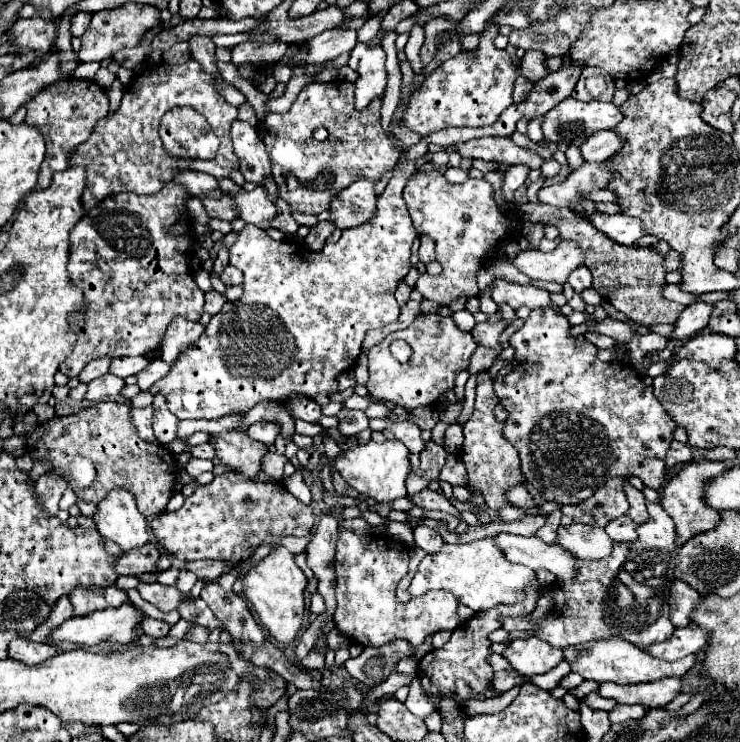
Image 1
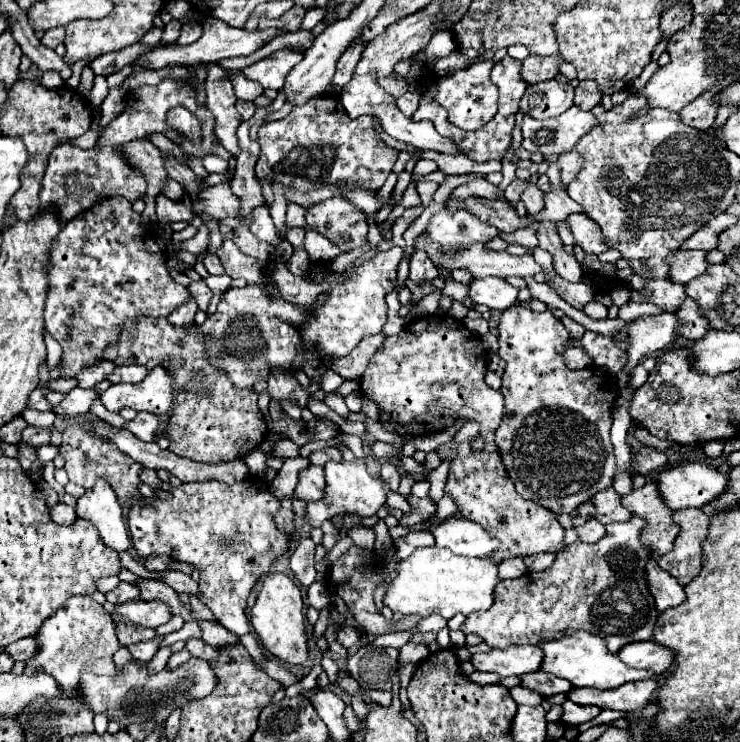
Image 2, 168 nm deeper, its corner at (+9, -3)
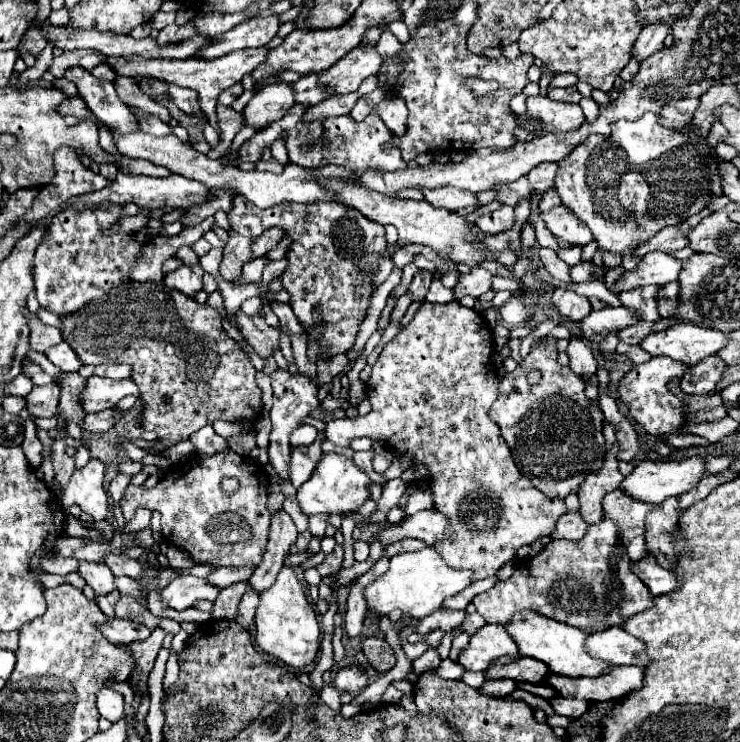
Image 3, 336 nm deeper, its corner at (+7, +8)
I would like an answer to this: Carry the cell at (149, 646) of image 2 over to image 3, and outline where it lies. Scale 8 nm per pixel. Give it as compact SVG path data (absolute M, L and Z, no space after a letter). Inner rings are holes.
M112 617L104 621L102 625L98 625L98 629L102 629L102 635L110 643L134 643L134 641L144 641L150 637L148 627L128 619L120 619L120 617Z

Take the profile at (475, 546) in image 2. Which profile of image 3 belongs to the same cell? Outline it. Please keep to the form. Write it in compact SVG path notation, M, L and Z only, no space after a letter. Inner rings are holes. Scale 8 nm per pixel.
M432 509L430 511L420 511L412 517L402 519L396 525L390 525L390 527L382 529L378 535L368 539L368 543L380 541L380 545L392 545L392 543L398 543L406 537L414 537L414 539L422 539L426 545L434 545L436 541L444 539L446 525L448 525L448 521L442 513L432 511Z

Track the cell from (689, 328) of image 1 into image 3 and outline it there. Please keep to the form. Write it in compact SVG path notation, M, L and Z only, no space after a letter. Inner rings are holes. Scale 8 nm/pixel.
M602 307L602 309L590 311L580 321L580 333L582 333L582 339L586 339L590 343L600 343L614 329L624 329L628 325L634 325L636 321L638 319L632 309Z

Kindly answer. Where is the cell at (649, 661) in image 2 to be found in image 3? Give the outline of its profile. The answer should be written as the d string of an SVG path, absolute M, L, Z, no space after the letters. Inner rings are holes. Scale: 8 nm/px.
M620 627L588 635L586 637L586 651L590 651L592 657L598 657L602 661L610 661L614 665L644 667L650 663L644 643Z

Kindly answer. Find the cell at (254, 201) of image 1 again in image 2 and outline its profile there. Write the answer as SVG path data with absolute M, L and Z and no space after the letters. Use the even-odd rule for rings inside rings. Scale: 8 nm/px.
M218 184L212 188L204 188L200 192L200 204L194 206L194 212L208 212L214 218L222 220L224 216L238 216L242 208L242 198L238 198L228 184Z

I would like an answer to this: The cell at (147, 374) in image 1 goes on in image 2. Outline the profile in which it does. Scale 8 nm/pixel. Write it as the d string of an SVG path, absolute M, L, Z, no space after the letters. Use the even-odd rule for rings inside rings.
M122 366L122 368L116 368L110 376L108 376L108 380L110 382L120 382L120 384L138 384L138 382L142 382L144 380L144 376L148 374L148 368L144 368L144 366Z

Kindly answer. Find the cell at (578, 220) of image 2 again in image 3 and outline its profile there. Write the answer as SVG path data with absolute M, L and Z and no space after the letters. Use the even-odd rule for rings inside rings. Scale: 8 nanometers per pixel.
M564 205L560 207L554 207L546 213L540 213L544 225L548 227L548 231L556 237L556 239L562 239L562 241L568 241L572 245L586 245L590 243L594 237L590 233L590 229L586 229L586 225L576 219L570 209L566 209Z

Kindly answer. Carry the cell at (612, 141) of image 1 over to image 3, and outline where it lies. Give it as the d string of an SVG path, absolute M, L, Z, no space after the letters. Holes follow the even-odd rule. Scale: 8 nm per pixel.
M542 163L538 167L534 167L526 177L530 181L530 187L534 193L542 193L548 187L554 185L554 177L558 171L558 163Z

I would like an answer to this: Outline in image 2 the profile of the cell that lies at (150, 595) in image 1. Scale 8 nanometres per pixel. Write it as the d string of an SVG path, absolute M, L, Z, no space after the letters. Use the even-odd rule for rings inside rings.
M120 582L112 592L106 594L106 600L112 604L122 604L128 600L140 600L140 590L134 584L128 582Z

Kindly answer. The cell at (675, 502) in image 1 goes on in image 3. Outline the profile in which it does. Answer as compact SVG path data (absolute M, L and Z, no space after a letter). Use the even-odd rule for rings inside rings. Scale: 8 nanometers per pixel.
M616 489L606 493L606 499L602 499L602 507L606 513L604 519L618 521L618 537L622 537L622 545L626 545L628 557L632 561L638 561L648 555L644 545L644 517L656 505L636 501Z

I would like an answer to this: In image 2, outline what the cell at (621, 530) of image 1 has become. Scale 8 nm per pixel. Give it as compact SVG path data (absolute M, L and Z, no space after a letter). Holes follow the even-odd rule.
M592 518L592 520L588 520L582 528L576 528L576 530L578 530L580 540L584 540L584 542L598 542L598 540L604 536L606 526L600 524L596 518Z

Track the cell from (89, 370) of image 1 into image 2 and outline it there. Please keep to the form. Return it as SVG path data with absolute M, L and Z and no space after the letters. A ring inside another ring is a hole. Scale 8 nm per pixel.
M58 378L58 380L50 380L48 382L48 388L50 390L58 390L58 392L64 392L64 394L68 394L76 386L78 386L76 380L62 380L62 378Z

